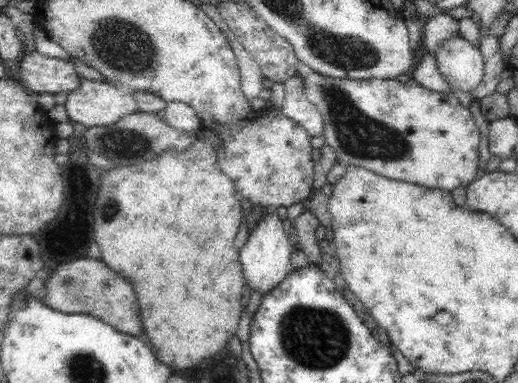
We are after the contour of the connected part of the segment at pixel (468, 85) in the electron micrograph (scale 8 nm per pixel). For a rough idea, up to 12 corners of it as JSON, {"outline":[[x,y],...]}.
{"outline":[[461,35],[435,51],[452,88],[470,92],[482,81],[483,55]]}

